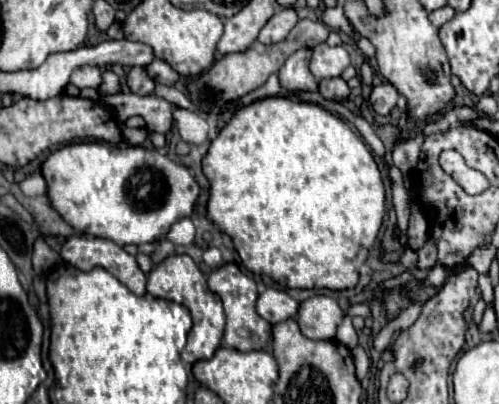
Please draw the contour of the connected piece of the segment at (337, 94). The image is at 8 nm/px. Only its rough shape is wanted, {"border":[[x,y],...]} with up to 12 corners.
{"border":[[325,78],[319,92],[327,100],[341,102],[351,90],[343,78]]}

